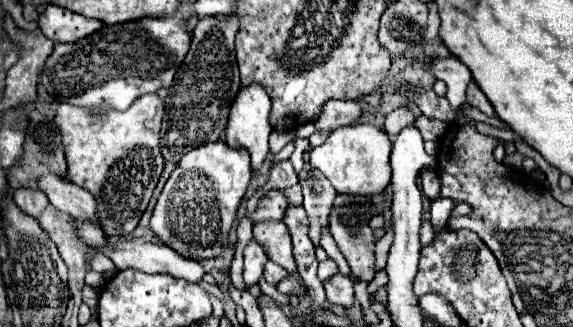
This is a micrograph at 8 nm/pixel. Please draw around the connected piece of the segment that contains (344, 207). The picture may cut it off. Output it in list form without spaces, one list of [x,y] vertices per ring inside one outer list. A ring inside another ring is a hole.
[[[336,195],[332,211],[330,211],[330,233],[338,245],[338,249],[342,251],[342,255],[346,257],[352,275],[360,281],[372,281],[374,277],[374,237],[372,237],[372,229],[368,227],[368,221],[372,217],[372,201],[368,197],[362,195]]]

